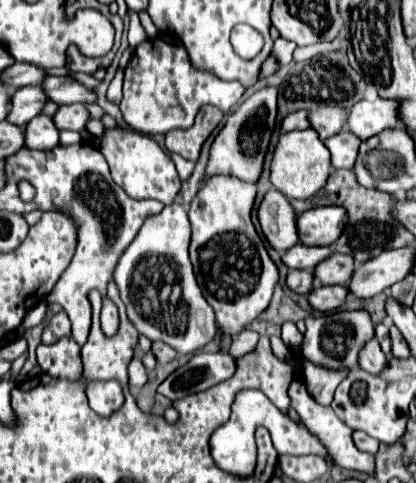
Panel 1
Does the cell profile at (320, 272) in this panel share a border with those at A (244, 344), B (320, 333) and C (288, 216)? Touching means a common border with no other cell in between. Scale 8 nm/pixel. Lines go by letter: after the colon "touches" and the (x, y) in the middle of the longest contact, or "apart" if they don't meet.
A: apart
B: apart
C: apart

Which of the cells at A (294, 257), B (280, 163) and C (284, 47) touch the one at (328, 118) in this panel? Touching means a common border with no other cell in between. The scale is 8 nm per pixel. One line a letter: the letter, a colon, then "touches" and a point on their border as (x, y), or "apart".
A: apart
B: touches (316, 133)
C: apart

